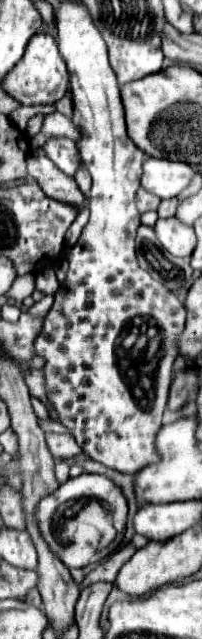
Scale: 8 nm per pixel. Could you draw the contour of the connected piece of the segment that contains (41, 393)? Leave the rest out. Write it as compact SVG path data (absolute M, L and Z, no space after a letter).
M29 371L29 375L23 375L25 377L25 383L31 391L33 397L39 397L43 403L47 403L47 395L45 395L45 377L43 377L43 371Z

